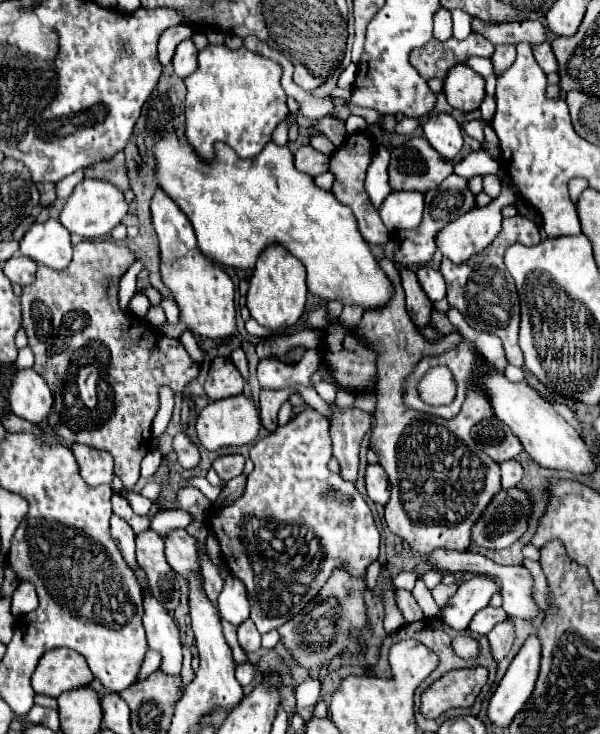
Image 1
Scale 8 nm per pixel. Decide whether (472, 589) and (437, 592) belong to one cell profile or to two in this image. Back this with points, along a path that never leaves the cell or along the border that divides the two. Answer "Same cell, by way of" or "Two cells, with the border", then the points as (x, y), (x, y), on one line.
Two cells, with the border (440, 609), (445, 608), (447, 602), (449, 602), (449, 600), (453, 596), (455, 596), (457, 590), (459, 589), (459, 586)

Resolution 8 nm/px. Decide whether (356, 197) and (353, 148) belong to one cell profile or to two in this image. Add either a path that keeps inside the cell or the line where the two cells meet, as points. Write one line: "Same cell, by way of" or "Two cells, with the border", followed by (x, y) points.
Same cell, by way of (350, 174)

